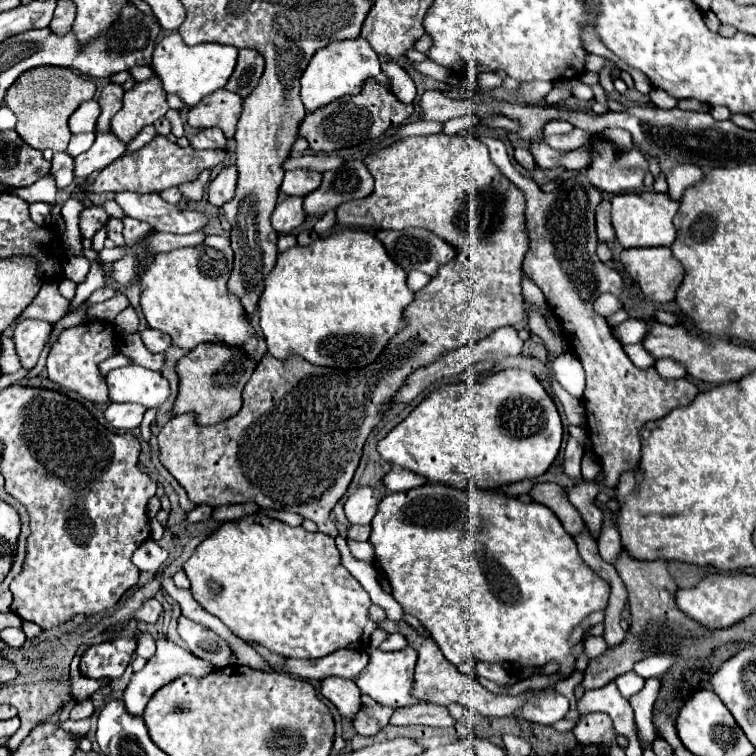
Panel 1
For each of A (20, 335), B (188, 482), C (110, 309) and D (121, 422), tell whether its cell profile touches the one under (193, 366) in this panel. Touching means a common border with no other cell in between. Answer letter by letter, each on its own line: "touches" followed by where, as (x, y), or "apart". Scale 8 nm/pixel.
A: apart
B: touches (225, 418)
C: apart
D: apart

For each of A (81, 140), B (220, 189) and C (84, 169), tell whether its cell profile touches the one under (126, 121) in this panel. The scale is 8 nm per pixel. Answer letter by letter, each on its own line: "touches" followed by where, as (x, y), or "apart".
A: apart
B: apart
C: touches (117, 138)

